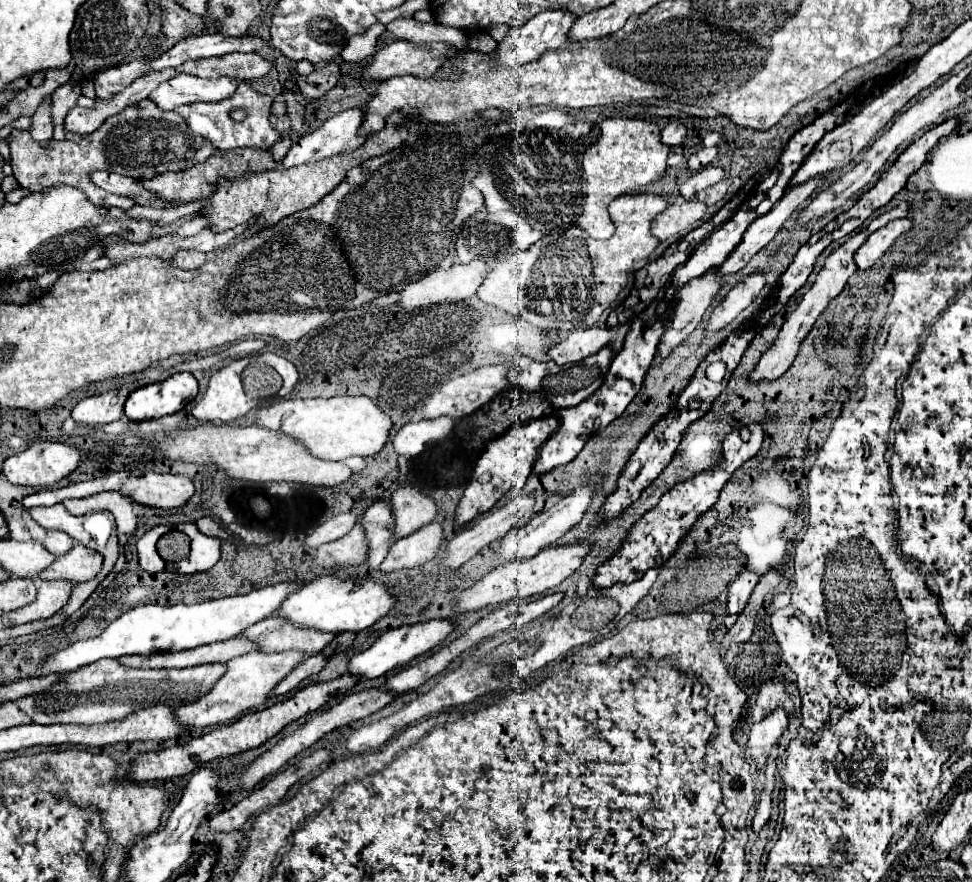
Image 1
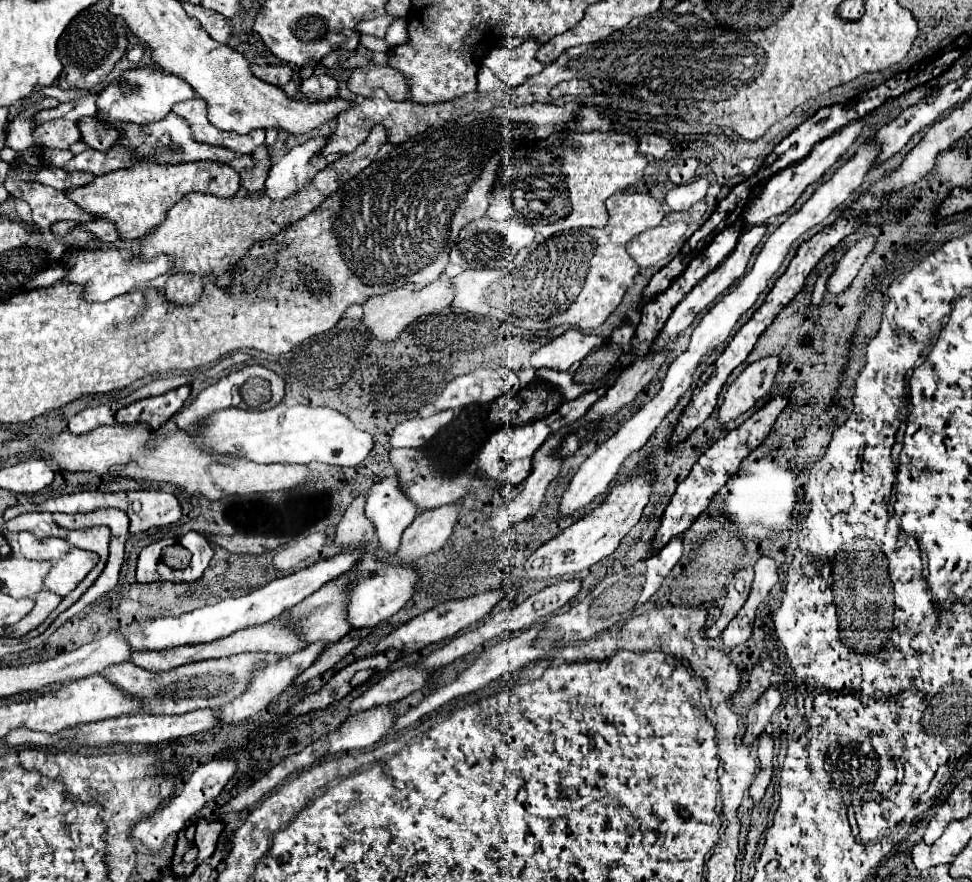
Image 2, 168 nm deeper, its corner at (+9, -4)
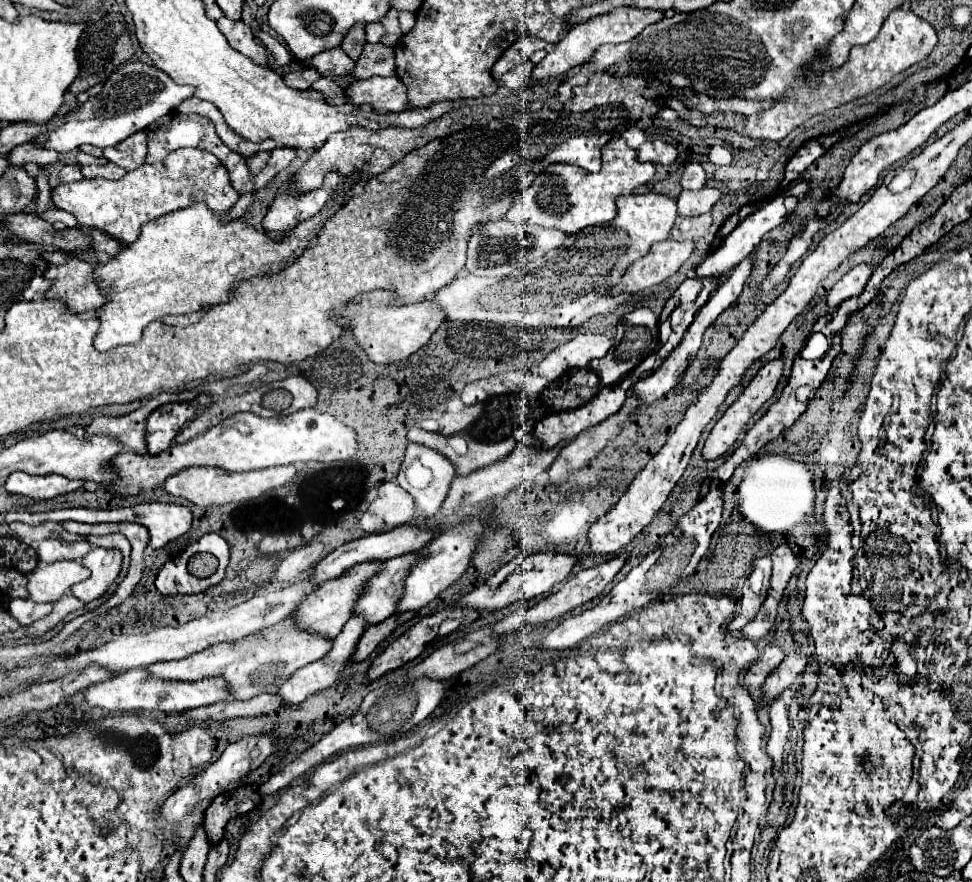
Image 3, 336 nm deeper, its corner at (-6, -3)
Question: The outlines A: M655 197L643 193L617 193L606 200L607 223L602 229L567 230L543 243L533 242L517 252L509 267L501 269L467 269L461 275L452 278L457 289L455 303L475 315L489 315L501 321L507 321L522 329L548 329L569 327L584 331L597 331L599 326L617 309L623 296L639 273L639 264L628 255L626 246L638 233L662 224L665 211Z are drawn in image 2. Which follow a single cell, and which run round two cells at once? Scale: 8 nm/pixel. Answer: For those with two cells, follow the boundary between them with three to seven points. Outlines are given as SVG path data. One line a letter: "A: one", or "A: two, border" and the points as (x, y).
A: one

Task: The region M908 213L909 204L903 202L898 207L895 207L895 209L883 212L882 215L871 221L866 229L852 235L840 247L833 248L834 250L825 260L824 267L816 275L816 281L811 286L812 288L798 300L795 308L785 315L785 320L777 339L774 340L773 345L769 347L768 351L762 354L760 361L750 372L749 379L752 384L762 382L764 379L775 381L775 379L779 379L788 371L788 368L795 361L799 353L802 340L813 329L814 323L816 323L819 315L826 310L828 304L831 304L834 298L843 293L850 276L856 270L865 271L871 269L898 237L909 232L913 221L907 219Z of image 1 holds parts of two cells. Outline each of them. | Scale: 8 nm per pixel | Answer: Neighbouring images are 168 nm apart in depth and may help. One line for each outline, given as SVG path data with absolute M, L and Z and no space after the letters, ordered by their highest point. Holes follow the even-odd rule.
M903 202L898 207L895 207L895 209L887 210L885 213L883 212L882 215L871 221L866 229L852 235L852 237L847 239L840 247L836 247L836 249L833 248L834 250L825 260L824 267L822 267L816 275L816 281L814 281L814 285L811 286L812 288L798 300L795 308L785 315L785 320L783 321L777 339L774 340L773 345L769 347L768 351L762 354L760 361L758 361L758 364L755 365L752 372L750 372L749 379L752 384L762 382L764 379L775 381L775 379L779 379L788 371L788 368L792 365L792 362L795 361L799 353L802 340L808 335L808 332L813 329L814 323L816 323L819 315L826 310L828 304L831 304L834 298L843 293L850 276L857 270L856 264L854 263L854 254L858 251L858 248L864 244L864 241L866 241L868 236L874 233L874 231L877 231L883 225L887 225L888 222L894 221L894 219L907 218L908 213L909 204Z
M907 218L894 219L874 231L864 241L858 251L854 254L854 263L857 270L865 271L872 266L888 251L888 248L897 240L898 237L909 232L913 221Z

